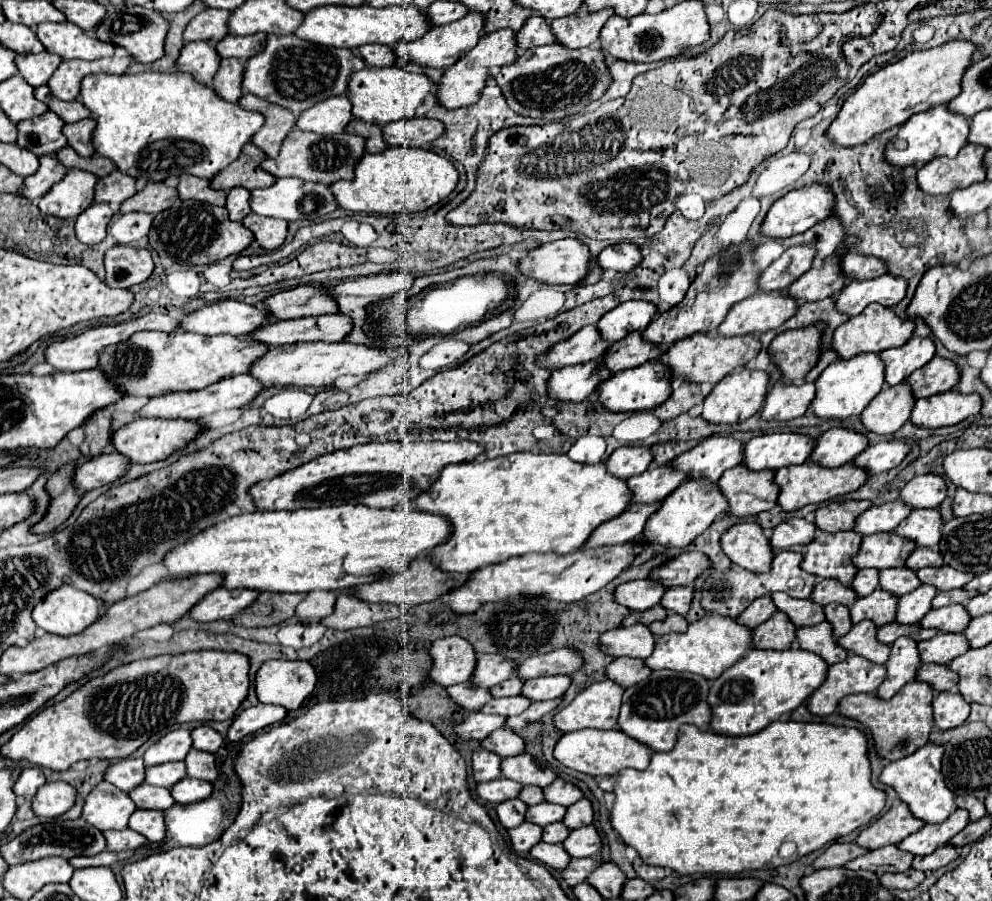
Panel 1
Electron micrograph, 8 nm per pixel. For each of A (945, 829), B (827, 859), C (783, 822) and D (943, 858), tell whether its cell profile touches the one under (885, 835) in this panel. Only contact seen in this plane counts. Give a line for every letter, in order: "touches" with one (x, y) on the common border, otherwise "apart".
A: touches (911, 833)
B: touches (861, 846)
C: touches (873, 820)
D: apart

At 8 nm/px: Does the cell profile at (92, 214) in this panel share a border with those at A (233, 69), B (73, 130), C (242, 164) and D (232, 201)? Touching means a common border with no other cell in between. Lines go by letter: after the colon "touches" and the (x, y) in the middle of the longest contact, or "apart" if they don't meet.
A: apart
B: apart
C: apart
D: apart

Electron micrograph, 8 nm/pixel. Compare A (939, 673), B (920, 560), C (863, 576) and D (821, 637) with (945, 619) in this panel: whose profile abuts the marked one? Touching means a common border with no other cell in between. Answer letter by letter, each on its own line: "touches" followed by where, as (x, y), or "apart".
A: apart
B: apart
C: apart
D: apart

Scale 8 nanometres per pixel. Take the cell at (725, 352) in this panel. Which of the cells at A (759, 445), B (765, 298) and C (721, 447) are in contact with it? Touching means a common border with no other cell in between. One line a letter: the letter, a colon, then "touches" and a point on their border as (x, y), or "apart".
A: apart
B: touches (736, 335)
C: apart

